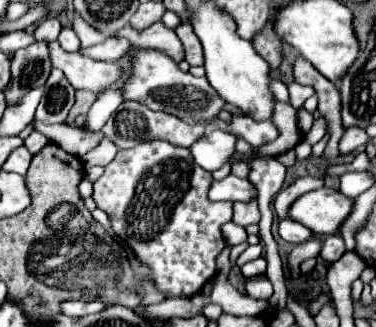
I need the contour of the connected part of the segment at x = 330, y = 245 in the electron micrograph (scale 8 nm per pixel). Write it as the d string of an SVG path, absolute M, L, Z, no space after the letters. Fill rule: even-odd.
M332 234L332 236L328 236L328 238L324 240L320 258L326 260L328 264L332 264L332 262L336 262L344 252L346 252L346 248L344 248L344 240L342 240L340 236L334 236L334 234Z

